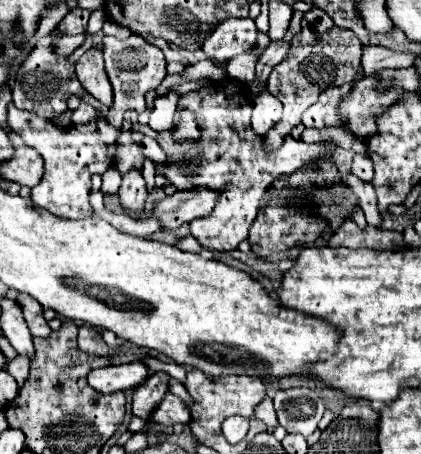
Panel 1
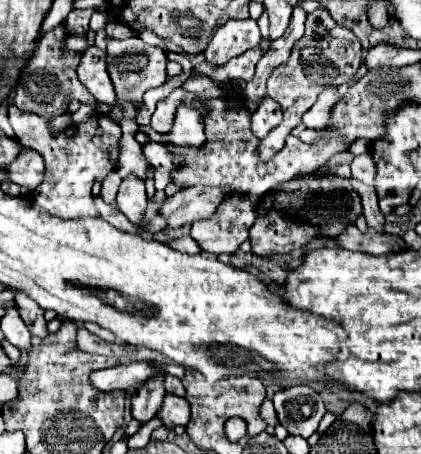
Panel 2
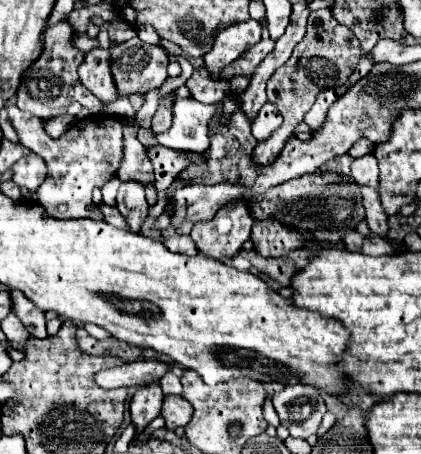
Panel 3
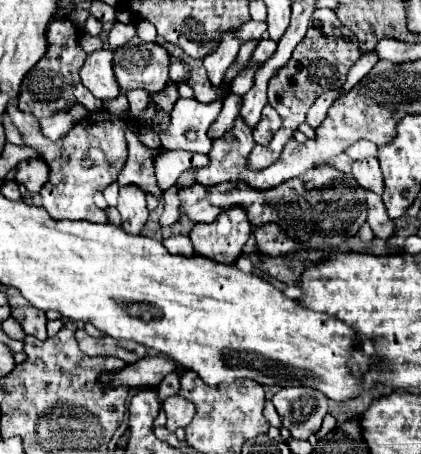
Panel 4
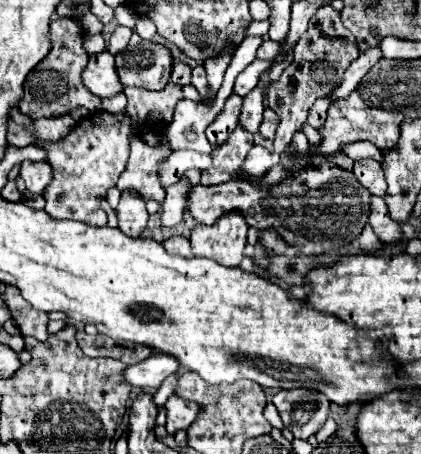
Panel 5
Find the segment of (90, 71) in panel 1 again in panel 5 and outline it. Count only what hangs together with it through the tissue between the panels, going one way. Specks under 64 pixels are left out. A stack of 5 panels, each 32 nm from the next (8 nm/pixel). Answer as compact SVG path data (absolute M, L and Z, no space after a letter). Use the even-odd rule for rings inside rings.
M110 52L92 54L90 62L88 62L88 68L84 70L82 80L100 98L116 96L124 90L120 78L118 78L118 72L116 72L114 56Z

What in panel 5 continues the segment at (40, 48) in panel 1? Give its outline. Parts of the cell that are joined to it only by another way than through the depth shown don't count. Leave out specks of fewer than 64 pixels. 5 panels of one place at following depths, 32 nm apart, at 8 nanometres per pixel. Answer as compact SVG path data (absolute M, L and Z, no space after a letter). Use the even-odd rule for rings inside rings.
M58 18L52 22L52 52L28 74L28 80L24 82L24 100L18 106L22 114L40 118L42 108L48 108L48 116L62 116L80 106L90 112L100 110L100 98L82 84L82 70L90 58L82 46L82 38L84 28L78 18Z

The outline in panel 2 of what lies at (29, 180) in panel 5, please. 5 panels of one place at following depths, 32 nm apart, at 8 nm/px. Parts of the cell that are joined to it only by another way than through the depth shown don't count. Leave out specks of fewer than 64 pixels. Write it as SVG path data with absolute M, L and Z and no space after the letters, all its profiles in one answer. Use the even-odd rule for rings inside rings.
M22 146L22 152L10 164L8 174L14 184L24 186L30 192L34 192L42 184L42 178L44 178L44 160L38 152L32 152L30 148Z

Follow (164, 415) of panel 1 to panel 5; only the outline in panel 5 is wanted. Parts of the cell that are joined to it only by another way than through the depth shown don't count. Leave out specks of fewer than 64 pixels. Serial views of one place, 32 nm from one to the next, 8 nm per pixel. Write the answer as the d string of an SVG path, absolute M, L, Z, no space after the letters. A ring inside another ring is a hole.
M172 394L166 402L166 412L168 412L168 422L166 422L166 430L170 434L176 434L178 430L188 430L190 424L198 418L198 412L202 410L198 402L190 402L190 400L182 400L180 396Z

